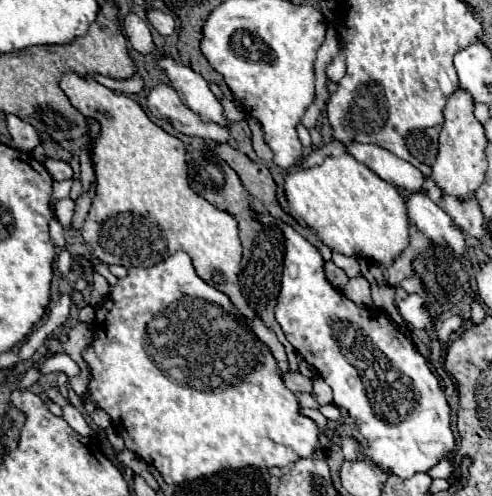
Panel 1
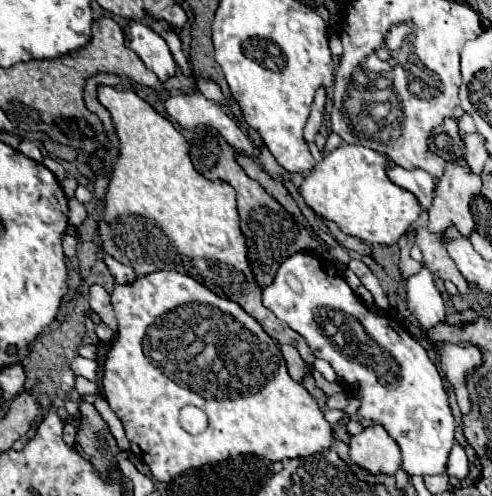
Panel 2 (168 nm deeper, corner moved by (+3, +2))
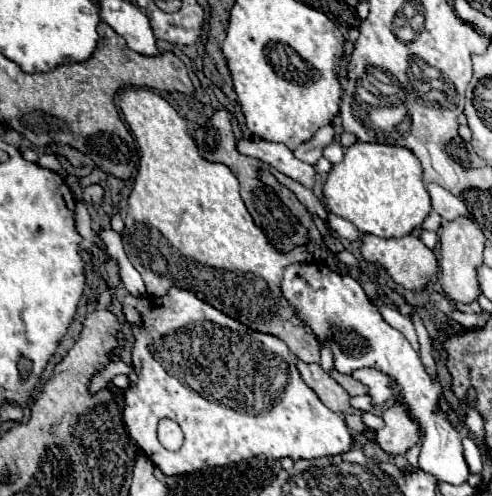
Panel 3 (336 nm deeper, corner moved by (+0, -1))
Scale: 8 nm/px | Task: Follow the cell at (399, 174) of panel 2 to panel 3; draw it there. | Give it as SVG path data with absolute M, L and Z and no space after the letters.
M431 183L427 185L427 191L431 195L431 203L433 203L433 211L437 211L443 219L451 221L451 219L457 219L457 217L469 217L473 219L473 215L469 213L467 205L463 203L461 197L449 193L447 189Z

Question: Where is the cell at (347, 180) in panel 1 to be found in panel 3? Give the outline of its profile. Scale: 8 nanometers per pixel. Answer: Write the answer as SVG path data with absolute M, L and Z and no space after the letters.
M357 141L345 149L343 161L333 165L323 185L323 193L329 209L351 221L361 233L383 239L405 237L421 227L431 211L429 193L421 181L421 173L421 163L411 149Z

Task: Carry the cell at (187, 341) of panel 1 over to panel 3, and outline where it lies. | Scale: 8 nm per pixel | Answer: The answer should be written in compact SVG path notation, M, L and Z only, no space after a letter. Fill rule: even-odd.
M173 287L167 297L137 299L127 295L123 301L123 313L135 333L133 375L129 375L131 385L125 391L123 419L135 443L165 475L183 475L199 471L205 465L219 467L259 455L267 459L315 459L341 455L351 449L353 437L343 417L327 409L315 391L303 383L291 351L281 339L251 331L239 321L203 303L193 293L177 287ZM165 417L177 421L185 433L185 443L179 451L163 449L157 439L157 423Z

